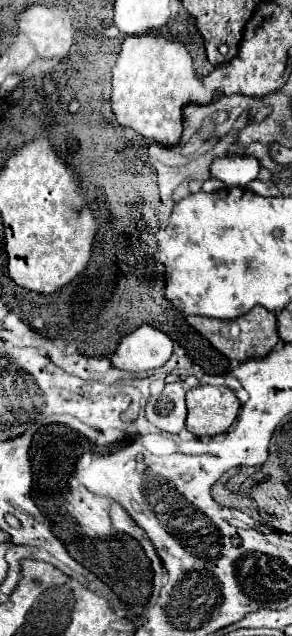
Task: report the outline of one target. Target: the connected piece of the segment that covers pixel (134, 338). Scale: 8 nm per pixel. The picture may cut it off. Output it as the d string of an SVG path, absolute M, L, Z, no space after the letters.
M144 324L118 342L116 352L112 354L112 364L128 372L160 368L172 356L173 343L162 331Z

